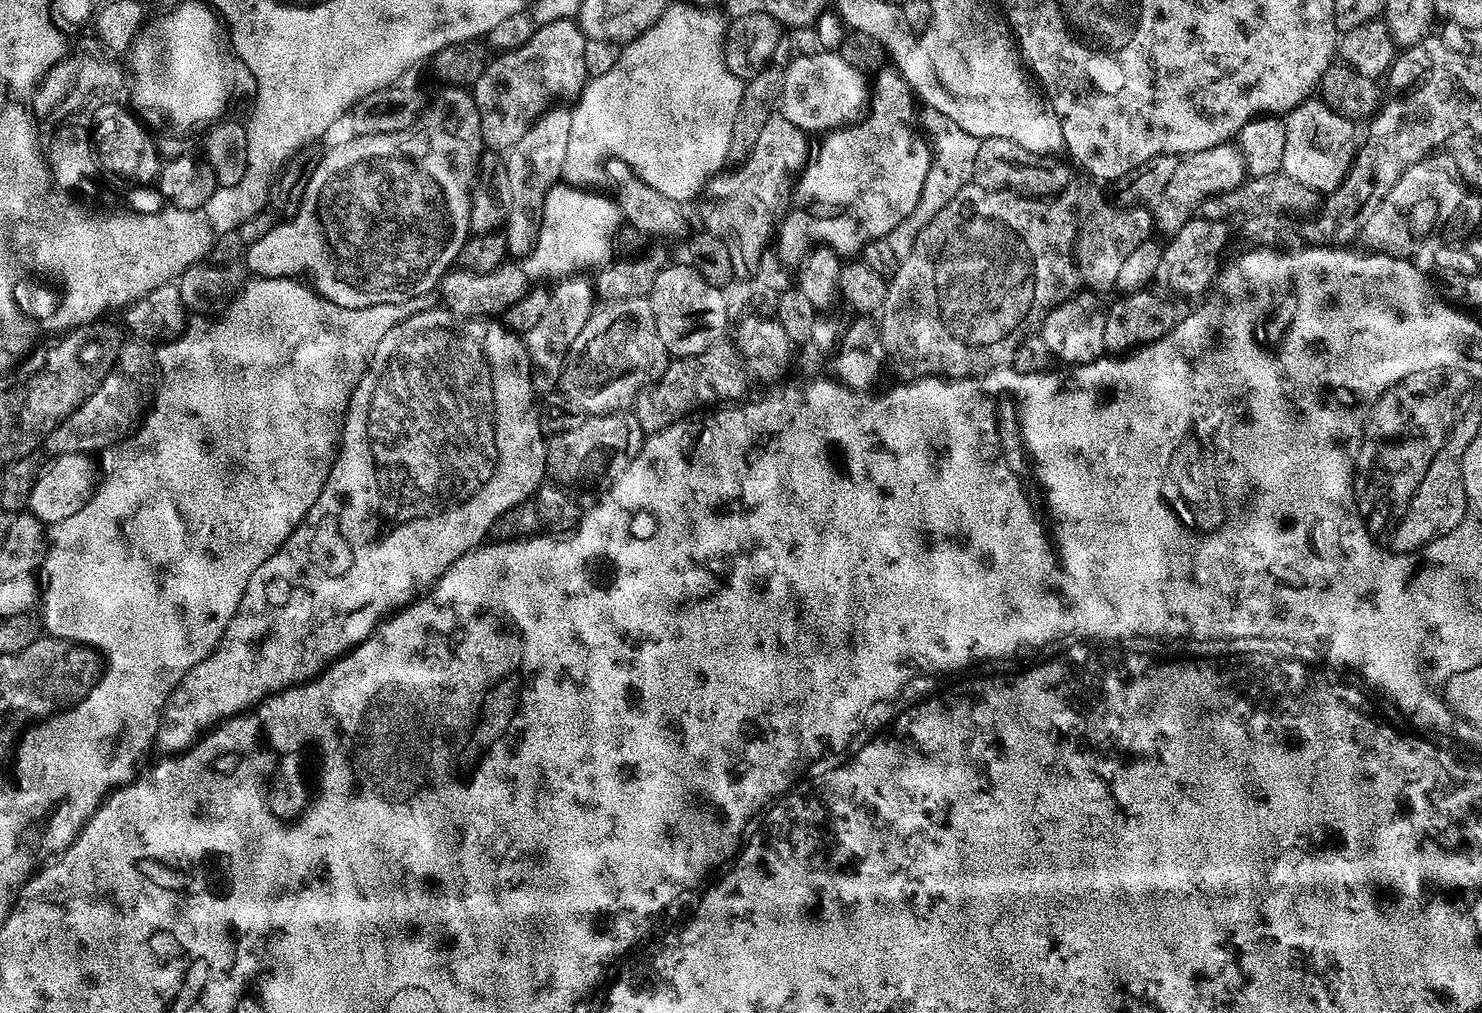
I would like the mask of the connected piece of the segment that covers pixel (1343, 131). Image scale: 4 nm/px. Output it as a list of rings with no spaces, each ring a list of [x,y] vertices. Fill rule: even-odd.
[[[1309,98],[1283,117],[1286,126],[1286,151],[1280,167],[1284,175],[1310,186],[1310,190],[1327,194],[1346,178],[1358,147],[1357,125],[1338,114],[1319,98]]]

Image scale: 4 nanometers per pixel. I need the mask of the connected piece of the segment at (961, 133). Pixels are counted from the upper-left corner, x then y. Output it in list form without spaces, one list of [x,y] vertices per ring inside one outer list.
[[[923,107],[922,118],[920,120],[924,130],[928,133],[929,145],[932,147],[929,170],[923,182],[922,190],[919,194],[918,202],[915,203],[914,210],[910,212],[897,226],[891,230],[884,239],[893,248],[893,253],[904,259],[910,254],[910,249],[914,246],[914,240],[922,231],[926,222],[942,210],[962,186],[972,180],[974,170],[975,155],[978,154],[980,140],[976,135],[969,134],[958,124],[951,121],[946,114],[933,108]]]

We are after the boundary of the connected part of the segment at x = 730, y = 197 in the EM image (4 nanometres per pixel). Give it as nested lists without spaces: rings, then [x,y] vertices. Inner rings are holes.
[[[773,114],[762,126],[762,134],[758,134],[758,142],[754,142],[743,164],[721,171],[704,187],[704,205],[700,208],[703,227],[726,242],[737,274],[743,273],[744,268],[745,273],[756,272],[760,259],[769,251],[792,202],[794,174],[803,172],[810,160],[808,140],[809,133],[794,126],[785,116]]]

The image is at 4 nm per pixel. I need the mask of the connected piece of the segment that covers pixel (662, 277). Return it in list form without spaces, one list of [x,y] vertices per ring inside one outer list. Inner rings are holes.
[[[671,264],[661,268],[658,278],[654,278],[650,297],[654,322],[666,350],[673,357],[697,356],[725,339],[724,331],[730,323],[728,297],[725,289],[706,282],[706,278],[702,278],[691,264]]]

